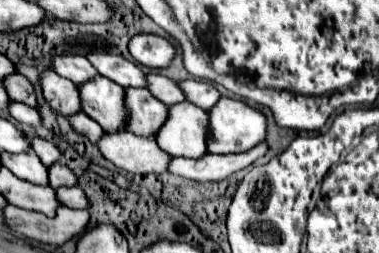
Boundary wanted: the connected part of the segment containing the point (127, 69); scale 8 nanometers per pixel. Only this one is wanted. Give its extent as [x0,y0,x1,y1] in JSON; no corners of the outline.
[87,53,147,87]

